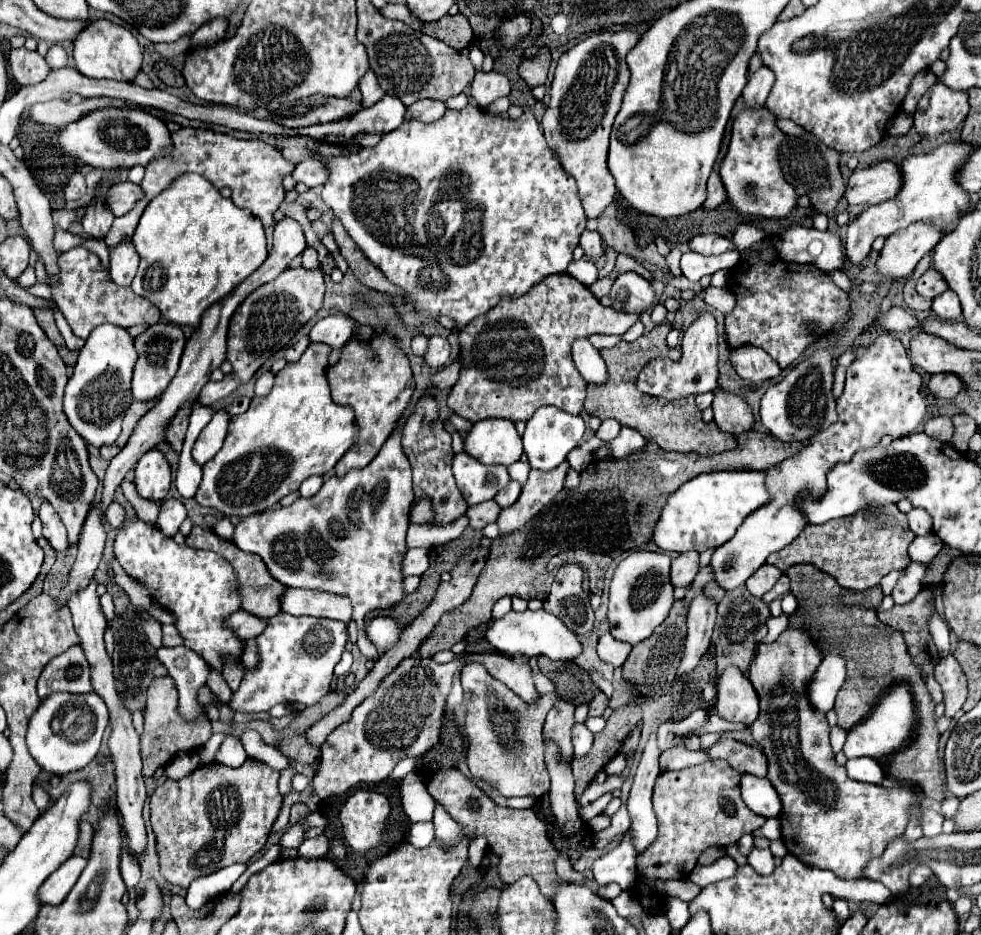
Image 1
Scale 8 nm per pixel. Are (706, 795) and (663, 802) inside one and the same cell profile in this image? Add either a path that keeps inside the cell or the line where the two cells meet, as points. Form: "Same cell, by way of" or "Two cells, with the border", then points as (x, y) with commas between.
Same cell, by way of (690, 813)

